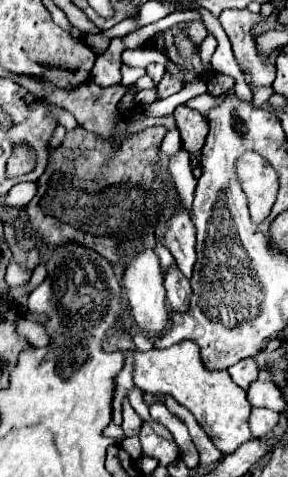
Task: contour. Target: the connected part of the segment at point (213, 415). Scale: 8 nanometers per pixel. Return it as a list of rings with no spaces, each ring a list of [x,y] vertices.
[[[179,342],[171,348],[159,350],[153,348],[151,352],[139,352],[135,356],[135,384],[149,394],[171,394],[179,404],[183,404],[199,422],[199,426],[205,430],[205,434],[211,438],[211,442],[223,452],[223,454],[233,454],[241,444],[253,440],[253,434],[249,430],[249,414],[251,414],[251,404],[247,402],[245,390],[241,390],[231,378],[227,370],[209,370],[201,362],[201,350],[195,342]]]

